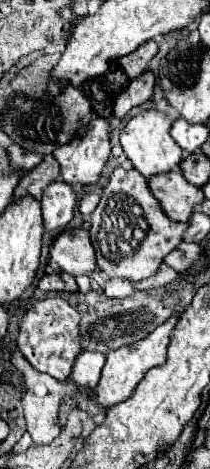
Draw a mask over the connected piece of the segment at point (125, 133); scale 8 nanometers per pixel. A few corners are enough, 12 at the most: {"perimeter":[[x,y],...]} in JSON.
{"perimeter":[[157,109],[121,129],[123,151],[143,177],[171,171],[183,151]]}

